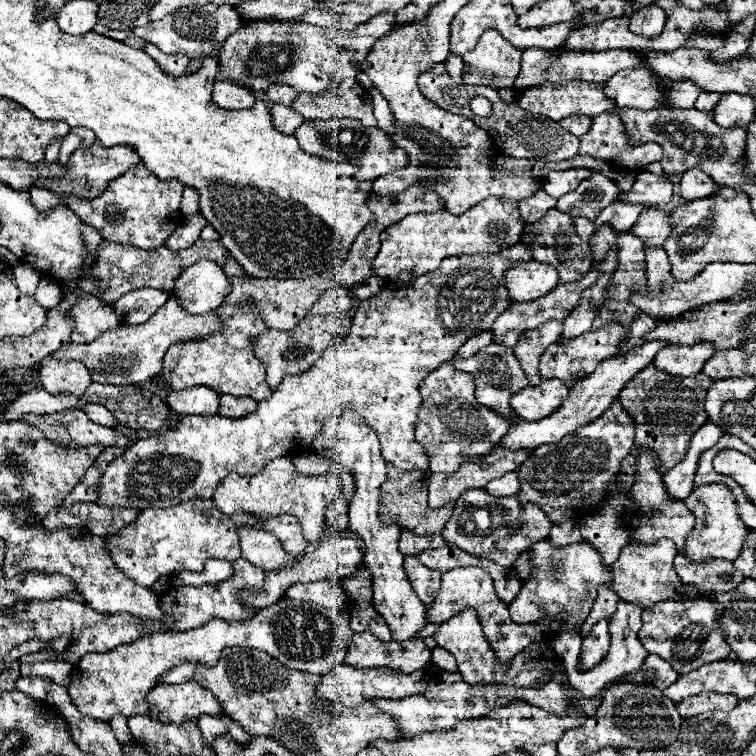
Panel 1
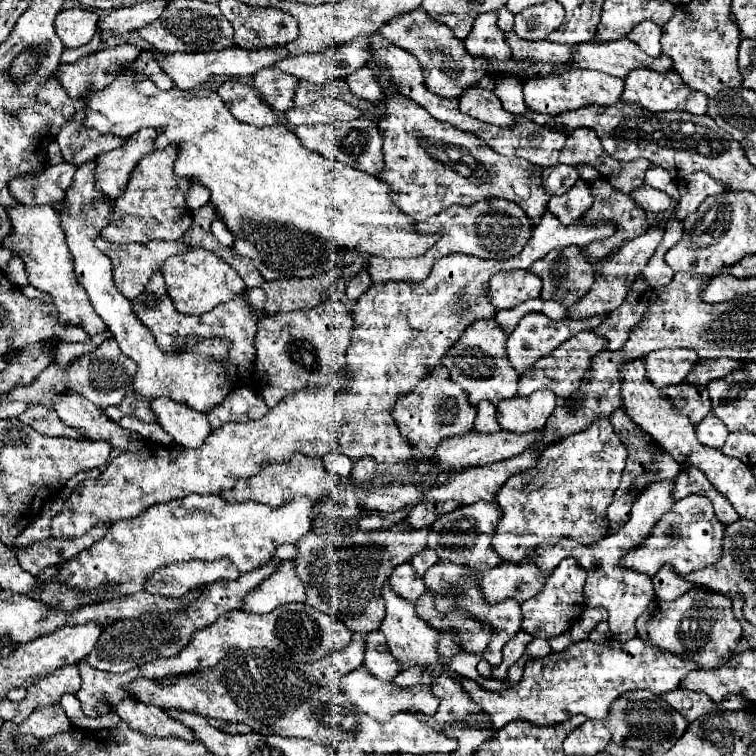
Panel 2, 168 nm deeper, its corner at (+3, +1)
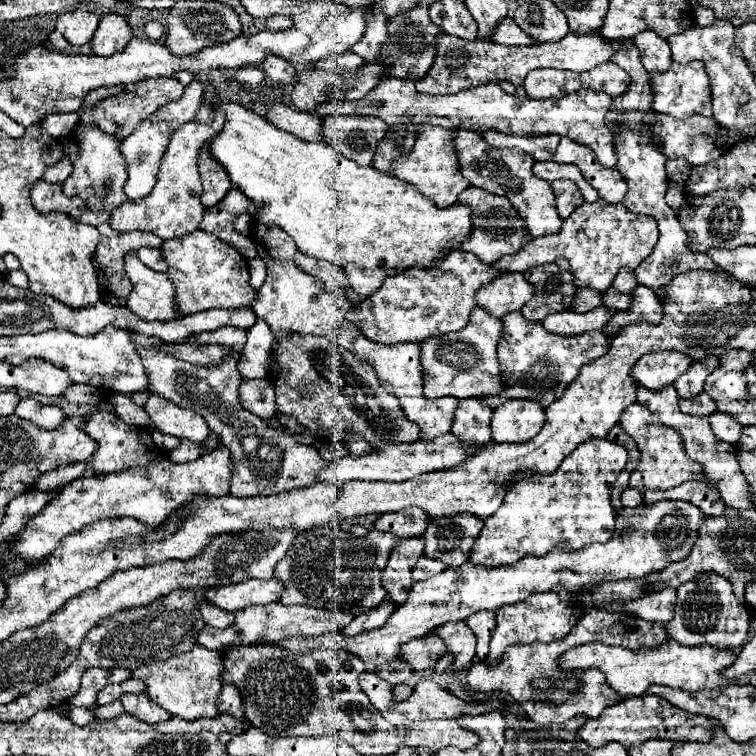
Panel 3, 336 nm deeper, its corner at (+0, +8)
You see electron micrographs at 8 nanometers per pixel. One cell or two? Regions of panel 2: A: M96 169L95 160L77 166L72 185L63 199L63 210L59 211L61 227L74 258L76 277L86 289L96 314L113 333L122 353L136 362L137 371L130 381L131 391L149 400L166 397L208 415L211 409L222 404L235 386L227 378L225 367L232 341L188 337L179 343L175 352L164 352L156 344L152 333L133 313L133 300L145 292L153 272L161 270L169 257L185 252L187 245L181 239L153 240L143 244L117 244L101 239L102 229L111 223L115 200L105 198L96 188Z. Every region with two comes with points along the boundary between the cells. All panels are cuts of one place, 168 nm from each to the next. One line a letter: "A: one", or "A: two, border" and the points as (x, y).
A: two, border (99, 236), (93, 242), (110, 259), (113, 284), (132, 302)

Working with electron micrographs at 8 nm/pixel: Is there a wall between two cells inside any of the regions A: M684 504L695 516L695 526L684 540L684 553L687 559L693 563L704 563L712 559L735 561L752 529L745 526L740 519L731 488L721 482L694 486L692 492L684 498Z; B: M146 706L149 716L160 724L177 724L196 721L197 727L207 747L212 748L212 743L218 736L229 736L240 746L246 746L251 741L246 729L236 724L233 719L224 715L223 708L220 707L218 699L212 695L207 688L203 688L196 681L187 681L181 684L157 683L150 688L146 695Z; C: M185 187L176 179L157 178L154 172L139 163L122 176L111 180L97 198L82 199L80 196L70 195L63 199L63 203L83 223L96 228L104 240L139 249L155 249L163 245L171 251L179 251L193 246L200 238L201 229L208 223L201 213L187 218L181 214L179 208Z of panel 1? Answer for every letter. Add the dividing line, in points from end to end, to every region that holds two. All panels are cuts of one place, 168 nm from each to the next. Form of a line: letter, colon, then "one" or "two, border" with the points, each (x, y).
A: one
B: two, border (223, 715), (203, 714), (197, 721)
C: two, border (185, 218), (173, 231), (163, 244)

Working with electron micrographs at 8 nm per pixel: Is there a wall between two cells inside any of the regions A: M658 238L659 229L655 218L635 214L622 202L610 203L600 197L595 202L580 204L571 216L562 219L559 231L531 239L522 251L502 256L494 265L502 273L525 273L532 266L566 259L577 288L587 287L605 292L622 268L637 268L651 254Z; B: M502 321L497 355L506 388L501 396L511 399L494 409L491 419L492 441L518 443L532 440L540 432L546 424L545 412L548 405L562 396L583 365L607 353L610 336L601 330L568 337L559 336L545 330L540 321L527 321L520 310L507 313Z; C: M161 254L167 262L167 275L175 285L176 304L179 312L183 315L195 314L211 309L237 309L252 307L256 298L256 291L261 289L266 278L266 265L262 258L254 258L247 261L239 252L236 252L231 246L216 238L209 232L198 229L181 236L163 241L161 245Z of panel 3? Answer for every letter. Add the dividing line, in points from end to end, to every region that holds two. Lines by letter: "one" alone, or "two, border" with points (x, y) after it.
A: one
B: two, border (511, 399), (514, 397), (536, 399), (546, 408)
C: two, border (248, 261), (248, 281), (255, 291)

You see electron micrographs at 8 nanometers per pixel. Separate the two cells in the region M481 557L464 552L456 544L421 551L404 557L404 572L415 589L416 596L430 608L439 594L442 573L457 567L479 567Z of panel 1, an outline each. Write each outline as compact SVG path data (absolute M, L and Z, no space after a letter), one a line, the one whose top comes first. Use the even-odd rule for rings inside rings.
M445 543L442 548L434 548L414 554L421 564L441 573L457 567L479 567L481 557L464 552L456 544Z
M414 555L404 557L404 572L415 589L416 596L430 608L439 594L442 573L424 566Z

